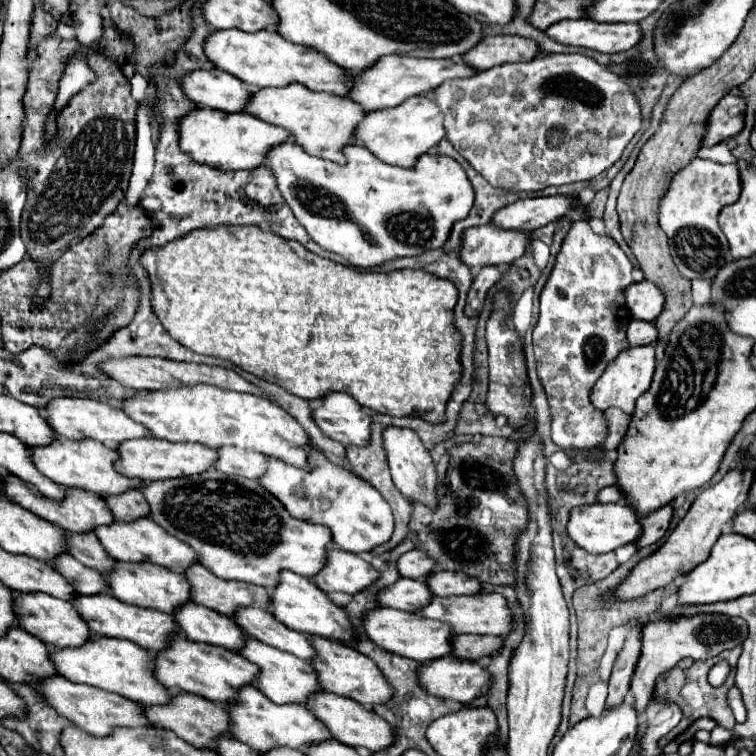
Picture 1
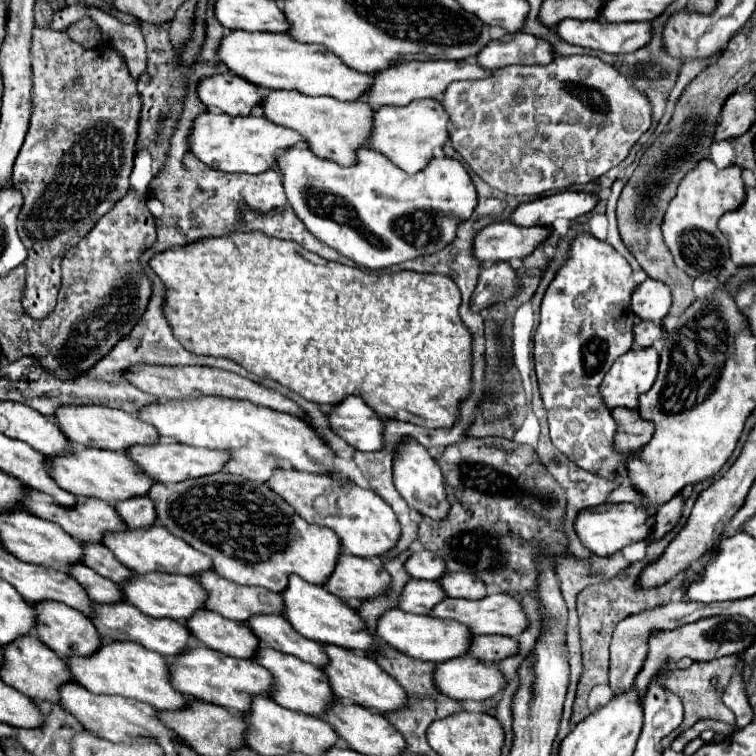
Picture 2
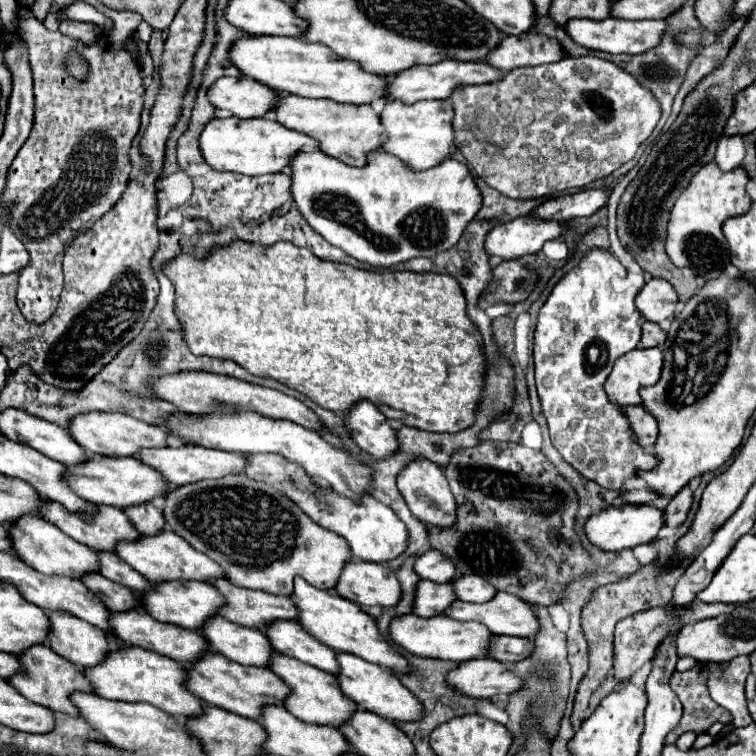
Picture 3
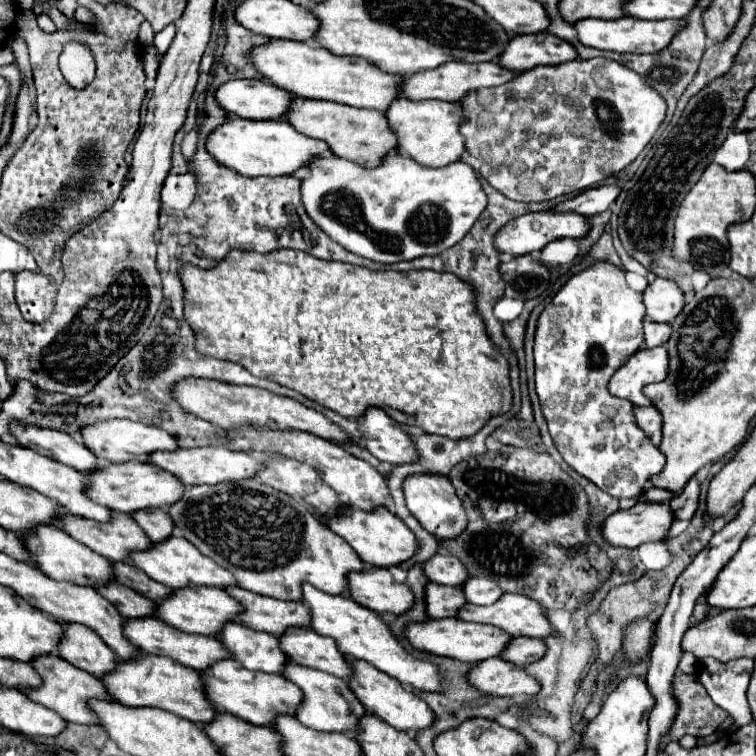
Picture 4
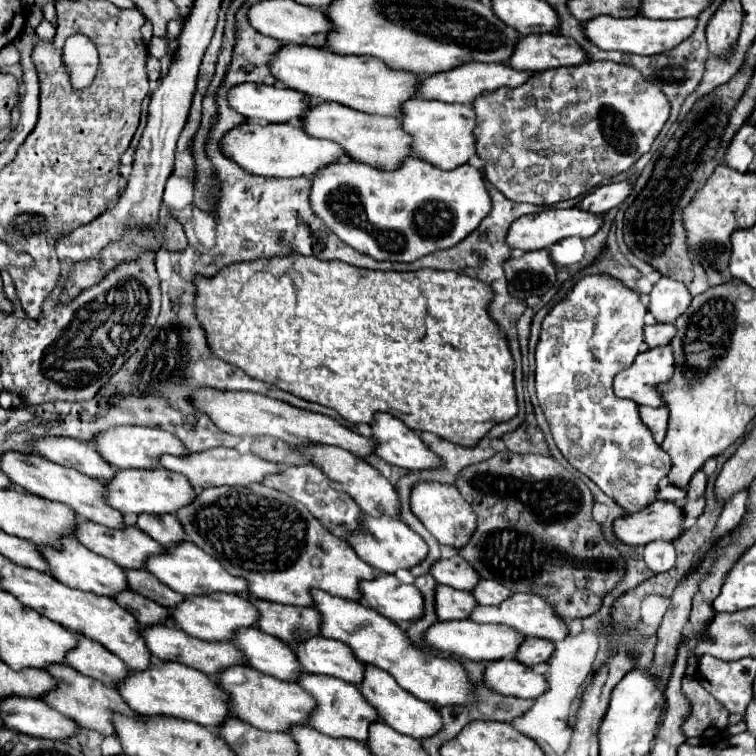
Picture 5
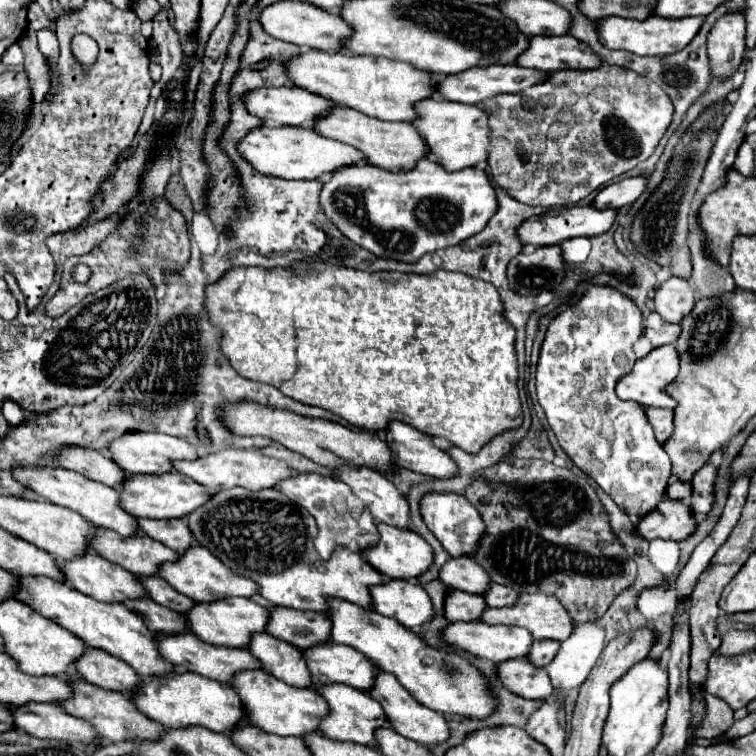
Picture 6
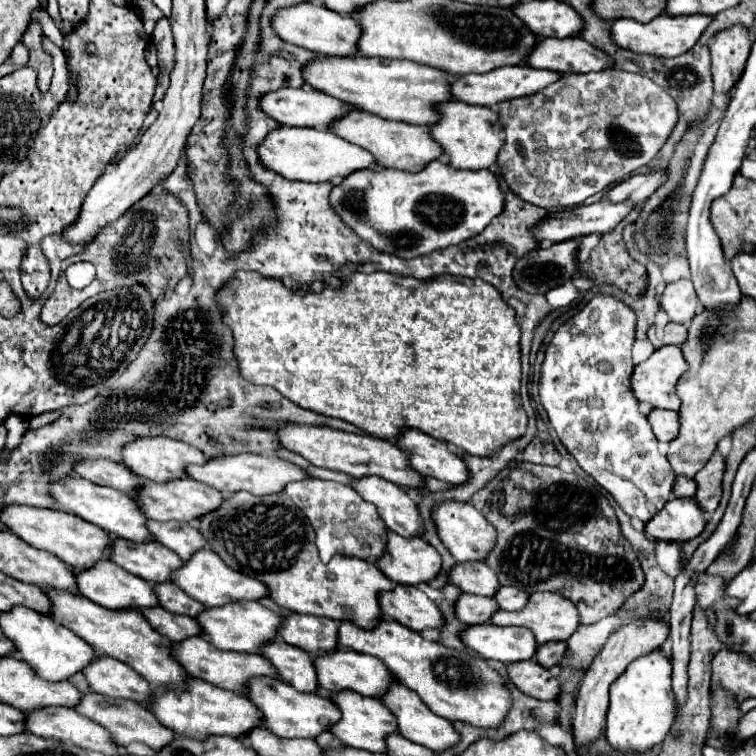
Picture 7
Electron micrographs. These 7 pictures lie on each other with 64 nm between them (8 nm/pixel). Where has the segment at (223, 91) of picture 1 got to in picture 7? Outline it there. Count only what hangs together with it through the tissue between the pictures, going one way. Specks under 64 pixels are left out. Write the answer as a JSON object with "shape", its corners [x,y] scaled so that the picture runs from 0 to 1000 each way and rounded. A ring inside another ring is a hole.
{"shape":[[[370,116],[370,119],[362,119],[362,122],[352,122],[344,127],[344,135],[341,135],[344,146],[362,156],[370,167],[413,167],[413,169],[434,169],[442,159],[447,159],[450,153],[455,153],[463,140],[452,138],[450,132],[439,130],[439,127],[431,127],[426,122],[418,122],[413,116]]]}

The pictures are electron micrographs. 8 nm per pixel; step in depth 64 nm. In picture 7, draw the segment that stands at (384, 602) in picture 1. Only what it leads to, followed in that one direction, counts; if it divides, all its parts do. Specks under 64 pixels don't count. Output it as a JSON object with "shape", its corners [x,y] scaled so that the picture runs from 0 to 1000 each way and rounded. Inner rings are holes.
{"shape":[[[608,786],[608,791],[601,799],[601,812],[611,825],[640,825],[646,823],[646,815],[659,807],[656,799],[651,799],[651,791],[630,788],[630,786]]]}

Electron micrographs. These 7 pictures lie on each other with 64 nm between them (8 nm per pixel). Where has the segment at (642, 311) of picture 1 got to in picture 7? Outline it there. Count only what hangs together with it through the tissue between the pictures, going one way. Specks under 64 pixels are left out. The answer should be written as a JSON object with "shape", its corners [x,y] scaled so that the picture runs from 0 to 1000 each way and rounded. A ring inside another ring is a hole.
{"shape":[[[897,370],[881,376],[870,399],[873,407],[884,415],[886,426],[897,426],[905,431],[910,431],[910,423],[915,423],[915,418],[926,413],[926,399],[913,370]]]}

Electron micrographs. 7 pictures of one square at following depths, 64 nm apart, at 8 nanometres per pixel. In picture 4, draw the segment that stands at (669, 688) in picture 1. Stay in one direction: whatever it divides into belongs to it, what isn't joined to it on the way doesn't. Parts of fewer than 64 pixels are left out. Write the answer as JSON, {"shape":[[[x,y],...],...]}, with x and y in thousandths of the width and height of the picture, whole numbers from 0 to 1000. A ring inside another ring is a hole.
{"shape":[[[894,892],[889,910],[899,929],[897,950],[886,963],[889,979],[897,981],[905,971],[915,971],[921,976],[942,971],[963,950],[963,942],[942,931],[942,923],[931,915],[921,892]]]}

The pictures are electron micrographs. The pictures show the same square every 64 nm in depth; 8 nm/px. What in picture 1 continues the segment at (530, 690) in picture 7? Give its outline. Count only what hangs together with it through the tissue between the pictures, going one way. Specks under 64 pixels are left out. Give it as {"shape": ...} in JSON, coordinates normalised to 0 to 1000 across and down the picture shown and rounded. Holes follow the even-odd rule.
{"shape":[[[590,865],[550,886],[553,905],[569,921],[598,923],[611,931],[627,926],[640,907],[648,907],[648,892],[632,878]]]}

